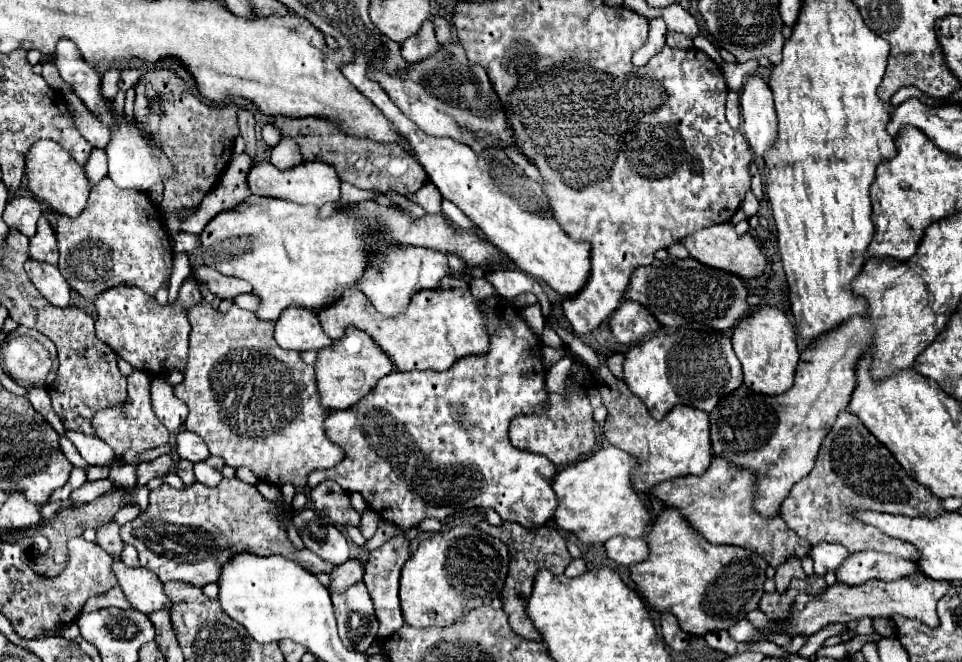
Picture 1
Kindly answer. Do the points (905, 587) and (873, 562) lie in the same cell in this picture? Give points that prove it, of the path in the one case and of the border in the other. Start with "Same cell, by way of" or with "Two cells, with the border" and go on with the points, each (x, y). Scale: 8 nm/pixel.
Two cells, with the border (837, 581), (849, 587), (856, 587), (875, 579), (884, 582), (895, 582), (900, 578), (921, 572)

